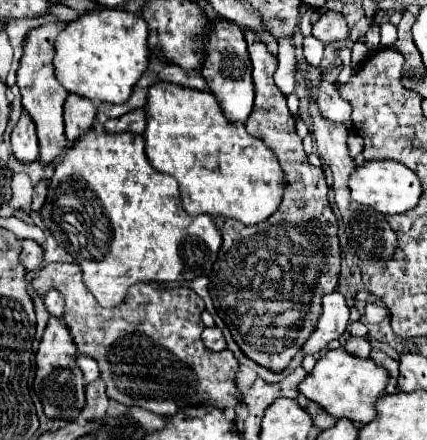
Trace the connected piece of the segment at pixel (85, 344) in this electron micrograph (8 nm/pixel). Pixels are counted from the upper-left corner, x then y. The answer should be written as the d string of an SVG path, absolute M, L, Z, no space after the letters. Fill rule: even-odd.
M46 264L36 270L32 288L38 294L46 294L50 288L58 288L66 300L62 320L70 328L78 352L94 358L100 366L100 376L106 382L106 394L110 400L116 400L124 406L140 406L162 416L174 416L182 408L202 406L204 402L218 406L220 410L238 408L242 396L238 392L236 376L240 370L238 360L230 350L210 352L202 344L202 312L204 300L192 288L160 288L156 284L138 284L134 286L126 300L116 308L102 308L90 290L82 284L82 270L78 264Z

